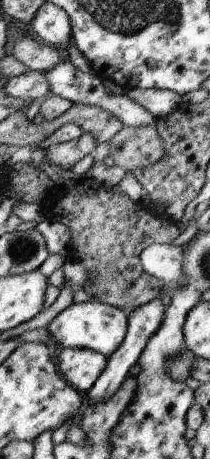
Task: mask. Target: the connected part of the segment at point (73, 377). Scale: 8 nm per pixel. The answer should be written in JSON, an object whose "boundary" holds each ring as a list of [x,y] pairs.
{"boundary":[[[64,348],[55,353],[56,371],[62,375],[66,383],[69,382],[78,392],[87,392],[105,368],[107,359],[101,353],[85,350],[85,348]]]}

